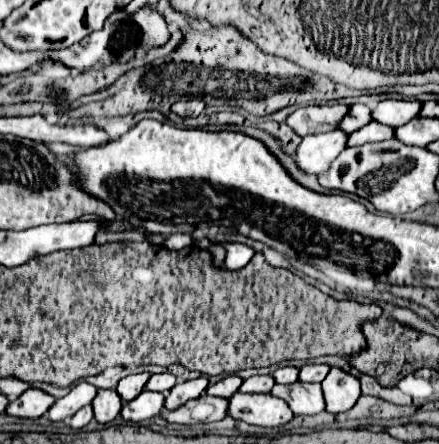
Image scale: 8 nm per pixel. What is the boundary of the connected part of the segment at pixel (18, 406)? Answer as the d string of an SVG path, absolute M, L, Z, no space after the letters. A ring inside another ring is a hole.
M29 388L27 392L23 392L15 402L11 402L7 406L7 414L11 416L19 416L19 418L39 418L43 416L51 404L55 402L55 398L51 398L49 394L37 390L37 388Z

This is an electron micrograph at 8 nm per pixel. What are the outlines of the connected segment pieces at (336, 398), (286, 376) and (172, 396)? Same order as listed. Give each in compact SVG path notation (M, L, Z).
M331 368L331 372L323 380L323 396L327 412L345 412L353 408L353 404L361 396L359 378L351 376L349 372L343 372L341 368Z
M295 366L277 368L277 370L273 372L273 378L275 378L275 382L279 382L279 384L293 384L293 382L299 380L299 368L295 368Z
M195 378L195 380L187 380L183 384L175 384L175 388L171 392L167 392L167 398L165 398L165 408L167 410L175 410L179 406L183 406L187 400L193 400L193 398L199 398L209 386L209 380L207 378Z

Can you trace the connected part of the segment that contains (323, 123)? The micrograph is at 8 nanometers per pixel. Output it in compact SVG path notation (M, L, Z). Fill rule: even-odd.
M327 104L327 106L303 106L295 110L285 122L299 134L319 134L329 132L339 126L339 120L347 116L347 104Z

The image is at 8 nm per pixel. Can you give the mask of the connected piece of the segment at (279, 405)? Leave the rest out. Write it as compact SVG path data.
M237 392L229 400L229 416L255 426L283 426L291 422L295 414L287 408L287 402L277 396Z

